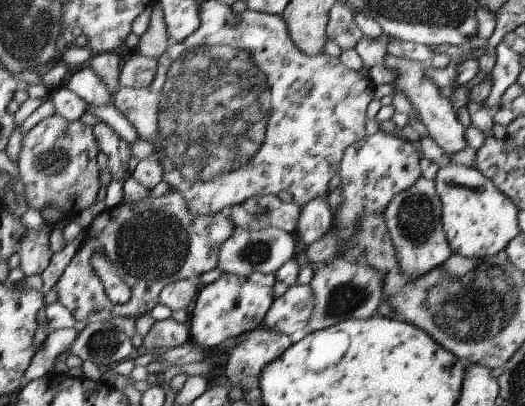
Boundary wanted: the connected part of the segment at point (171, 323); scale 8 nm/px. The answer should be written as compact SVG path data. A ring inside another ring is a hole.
M169 316L153 322L151 329L142 337L142 345L146 352L160 352L177 347L189 338L188 322L179 323Z

